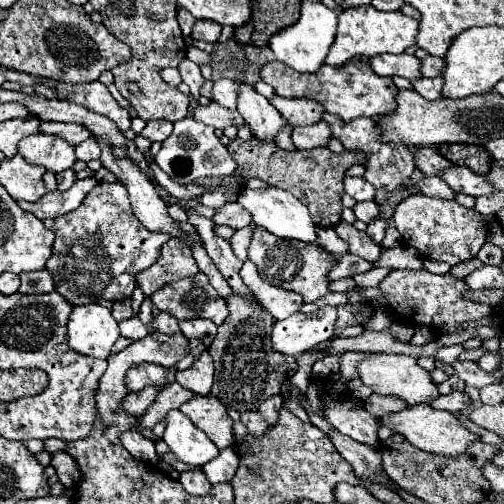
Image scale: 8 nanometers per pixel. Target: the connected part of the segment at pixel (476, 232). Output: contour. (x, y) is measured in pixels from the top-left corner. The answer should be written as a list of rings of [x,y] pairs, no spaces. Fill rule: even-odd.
[[[422,193],[410,195],[394,211],[394,225],[404,241],[404,245],[414,247],[420,255],[434,261],[444,261],[448,265],[458,265],[462,261],[474,259],[480,247],[486,243],[486,221],[474,209],[466,209],[456,201],[434,199]]]

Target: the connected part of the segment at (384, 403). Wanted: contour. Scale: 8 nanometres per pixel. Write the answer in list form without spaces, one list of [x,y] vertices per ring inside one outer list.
[[[374,393],[364,401],[364,407],[368,407],[374,417],[382,417],[382,415],[388,415],[388,413],[402,411],[406,407],[406,403],[398,397],[386,397],[386,395],[376,395]]]

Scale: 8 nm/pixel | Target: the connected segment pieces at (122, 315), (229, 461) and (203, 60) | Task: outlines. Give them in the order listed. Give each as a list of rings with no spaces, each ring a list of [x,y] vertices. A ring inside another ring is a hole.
[[[124,299],[124,301],[114,301],[114,307],[112,307],[112,315],[116,321],[124,321],[124,319],[130,319],[130,317],[136,317],[134,311],[132,311],[132,299]]]
[[[228,447],[228,449],[220,451],[220,455],[216,459],[212,459],[210,463],[206,463],[202,469],[212,485],[228,483],[236,475],[238,459],[240,459],[238,451],[234,447]]]
[[[190,46],[187,48],[186,57],[199,66],[202,64],[210,64],[211,61],[211,57],[209,54],[194,46]]]

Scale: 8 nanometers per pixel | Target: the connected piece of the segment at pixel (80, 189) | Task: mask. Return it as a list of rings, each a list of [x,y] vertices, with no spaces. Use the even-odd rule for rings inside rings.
[[[88,177],[88,179],[78,179],[68,191],[52,191],[48,195],[44,195],[40,201],[36,203],[28,203],[28,201],[18,201],[20,209],[36,215],[38,219],[56,219],[60,215],[66,215],[68,211],[76,209],[84,197],[98,185],[96,177]]]

